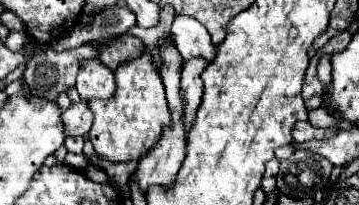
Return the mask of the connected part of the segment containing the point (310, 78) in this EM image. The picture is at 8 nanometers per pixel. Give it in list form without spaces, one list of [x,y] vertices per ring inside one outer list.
[[[311,61],[311,65],[307,67],[307,73],[305,73],[305,81],[303,81],[303,101],[305,101],[305,107],[311,111],[311,109],[317,109],[321,107],[321,93],[323,93],[323,85],[321,81],[317,79],[317,61]]]

